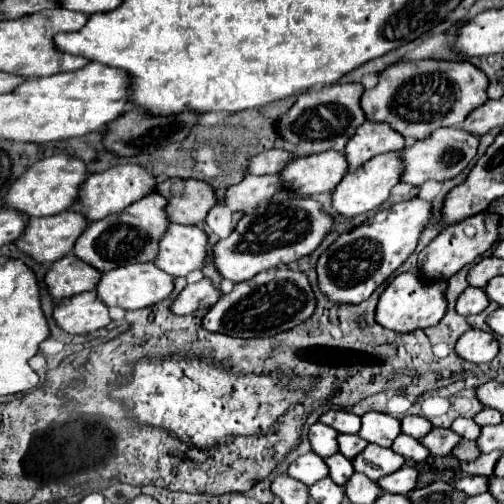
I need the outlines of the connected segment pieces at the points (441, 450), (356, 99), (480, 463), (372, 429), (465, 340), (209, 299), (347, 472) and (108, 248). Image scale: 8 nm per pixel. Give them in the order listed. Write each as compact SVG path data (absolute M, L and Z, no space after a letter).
M432 428L426 436L420 438L420 444L428 448L430 454L436 456L446 456L452 452L452 448L460 442L458 434L452 434L450 428Z
M332 84L322 90L302 92L296 98L298 104L294 102L276 122L276 134L280 138L276 146L284 148L292 156L312 156L326 150L342 152L348 138L352 138L356 128L364 122L364 112L360 108L362 92L362 84Z
M498 450L492 452L492 454L480 454L476 460L464 462L464 464L460 466L460 470L462 470L462 472L468 472L468 474L474 474L474 476L486 476L486 478L488 478L488 476L492 476L492 472L494 472L494 464L496 464L498 456L500 456Z
M366 412L362 416L362 428L358 436L364 438L366 442L390 448L398 434L400 434L400 422L396 418L382 412Z
M470 328L466 334L458 338L454 350L462 360L482 364L482 362L490 362L496 356L498 342L490 332Z
M200 280L196 284L188 284L174 300L170 310L178 316L184 314L192 314L198 310L208 310L212 304L216 304L216 300L222 294L216 290L216 286L210 284L210 280Z
M332 454L326 460L328 466L328 476L332 478L332 482L336 482L338 486L344 486L348 482L348 478L354 474L354 466L348 458L344 458L342 454Z
M148 194L124 210L88 224L76 240L72 254L100 272L128 262L152 262L156 258L158 240L164 236L168 224L168 214L164 214L164 198L160 198L160 194Z

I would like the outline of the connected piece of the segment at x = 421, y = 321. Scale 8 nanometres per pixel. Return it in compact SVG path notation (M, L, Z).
M412 272L400 274L382 292L378 306L376 306L376 322L388 330L402 332L402 334L414 332L418 328L424 330L424 328L436 326L446 310L444 290L446 290L446 280L428 282L428 280L420 280L420 276L412 274Z

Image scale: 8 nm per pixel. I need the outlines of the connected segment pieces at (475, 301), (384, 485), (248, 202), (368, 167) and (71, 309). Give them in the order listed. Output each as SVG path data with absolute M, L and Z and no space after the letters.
M466 288L458 302L456 302L456 312L460 316L470 316L470 314L478 314L488 306L488 296L484 294L484 290L480 288Z
M402 466L400 470L380 478L378 486L390 494L408 494L414 490L416 478L418 478L418 472L412 466Z
M246 176L240 184L230 186L224 194L224 204L232 212L250 212L260 202L266 202L282 188L280 176Z
M392 152L392 154L382 154L382 156L368 160L356 172L348 172L340 180L336 190L332 192L334 210L346 218L354 218L358 214L378 208L382 202L388 200L390 190L400 182L400 164L398 162L400 162L400 156L396 152Z
M94 290L72 296L68 304L66 300L62 300L60 306L56 302L52 316L56 324L68 334L90 334L110 324L108 306L96 298Z

